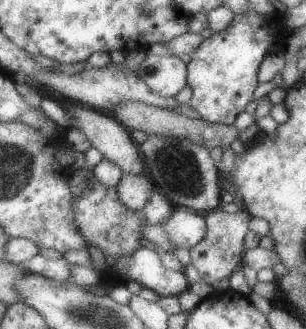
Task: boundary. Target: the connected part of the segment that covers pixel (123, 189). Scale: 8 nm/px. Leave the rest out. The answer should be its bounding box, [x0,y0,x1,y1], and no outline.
[115,172,155,213]

